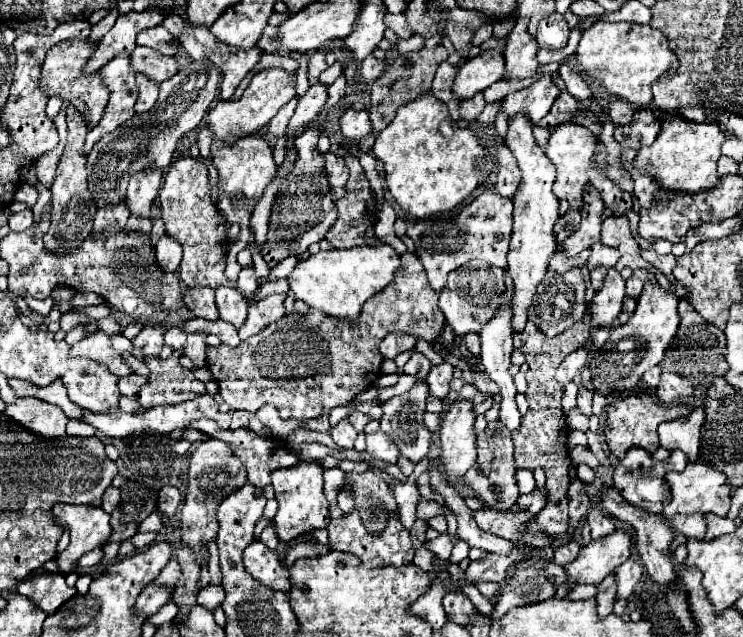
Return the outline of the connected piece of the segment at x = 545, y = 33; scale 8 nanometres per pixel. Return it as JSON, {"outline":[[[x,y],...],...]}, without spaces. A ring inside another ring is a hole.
{"outline":[[[554,12],[538,24],[536,42],[540,48],[564,48],[568,42],[570,28],[562,14]]]}

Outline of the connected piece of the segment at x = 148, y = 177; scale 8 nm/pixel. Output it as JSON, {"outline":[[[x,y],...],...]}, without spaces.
{"outline":[[[160,170],[134,172],[130,178],[128,194],[126,194],[126,206],[128,206],[130,214],[138,216],[140,220],[150,218],[150,206],[160,190],[160,184],[162,184]]]}

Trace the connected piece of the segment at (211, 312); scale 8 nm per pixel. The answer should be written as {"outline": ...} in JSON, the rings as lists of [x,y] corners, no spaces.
{"outline":[[[186,288],[184,304],[198,316],[206,320],[218,320],[218,310],[214,304],[212,288]]]}

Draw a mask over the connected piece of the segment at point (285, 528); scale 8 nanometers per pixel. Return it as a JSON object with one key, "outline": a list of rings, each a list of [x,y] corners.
{"outline":[[[298,462],[298,466],[280,468],[272,472],[272,486],[276,492],[278,514],[274,516],[274,528],[282,542],[290,542],[300,534],[312,532],[316,528],[326,528],[330,514],[328,514],[328,500],[322,492],[322,466],[318,462]]]}

